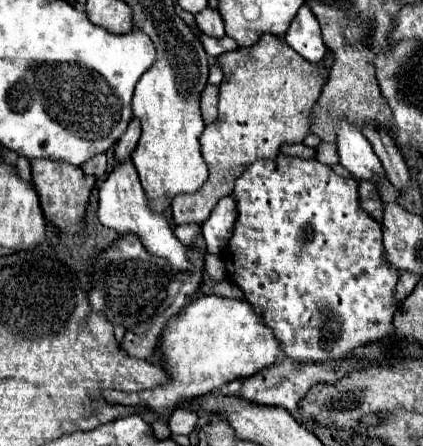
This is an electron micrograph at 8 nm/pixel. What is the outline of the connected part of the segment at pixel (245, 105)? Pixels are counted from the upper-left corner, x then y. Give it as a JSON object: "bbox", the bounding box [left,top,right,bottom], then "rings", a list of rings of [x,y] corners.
{"bbox":[171,35,323,225],"rings":[[[261,35],[253,47],[221,55],[219,65],[223,71],[217,105],[219,115],[201,135],[201,151],[209,167],[209,179],[199,191],[181,193],[171,201],[175,225],[201,225],[209,219],[219,199],[231,195],[235,179],[243,173],[239,165],[247,167],[257,159],[275,159],[283,145],[301,143],[309,135],[311,107],[321,95],[323,77],[319,65],[307,63],[285,41],[273,35]]]}

